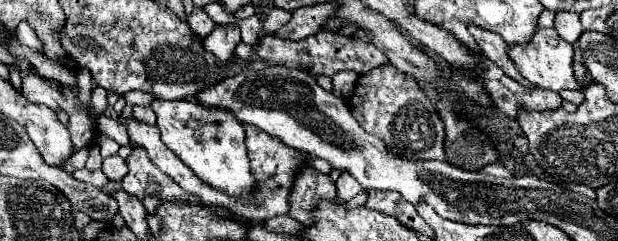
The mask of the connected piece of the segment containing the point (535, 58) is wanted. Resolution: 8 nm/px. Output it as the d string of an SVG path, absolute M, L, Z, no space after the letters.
M536 29L534 39L528 45L510 47L510 57L516 63L522 77L526 77L536 87L550 89L550 91L562 91L562 89L582 91L584 89L584 85L578 83L574 69L572 69L572 63L574 63L572 45L562 41L554 29Z

